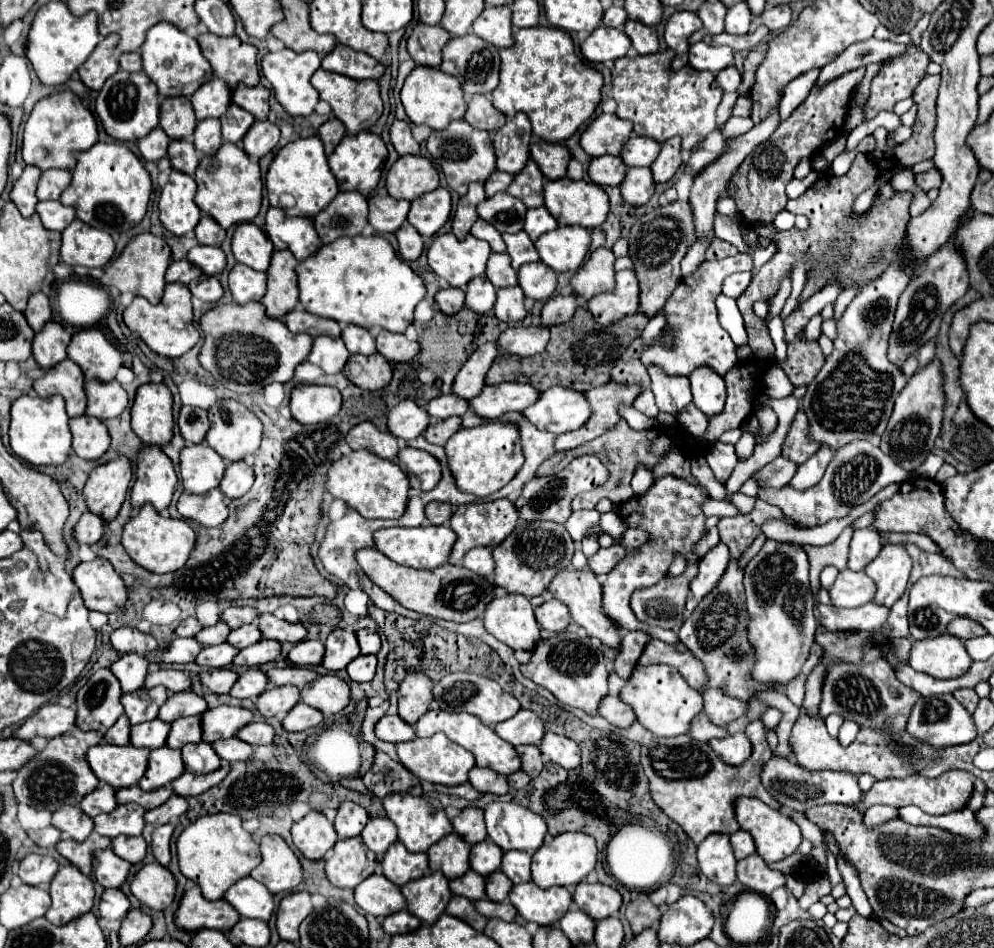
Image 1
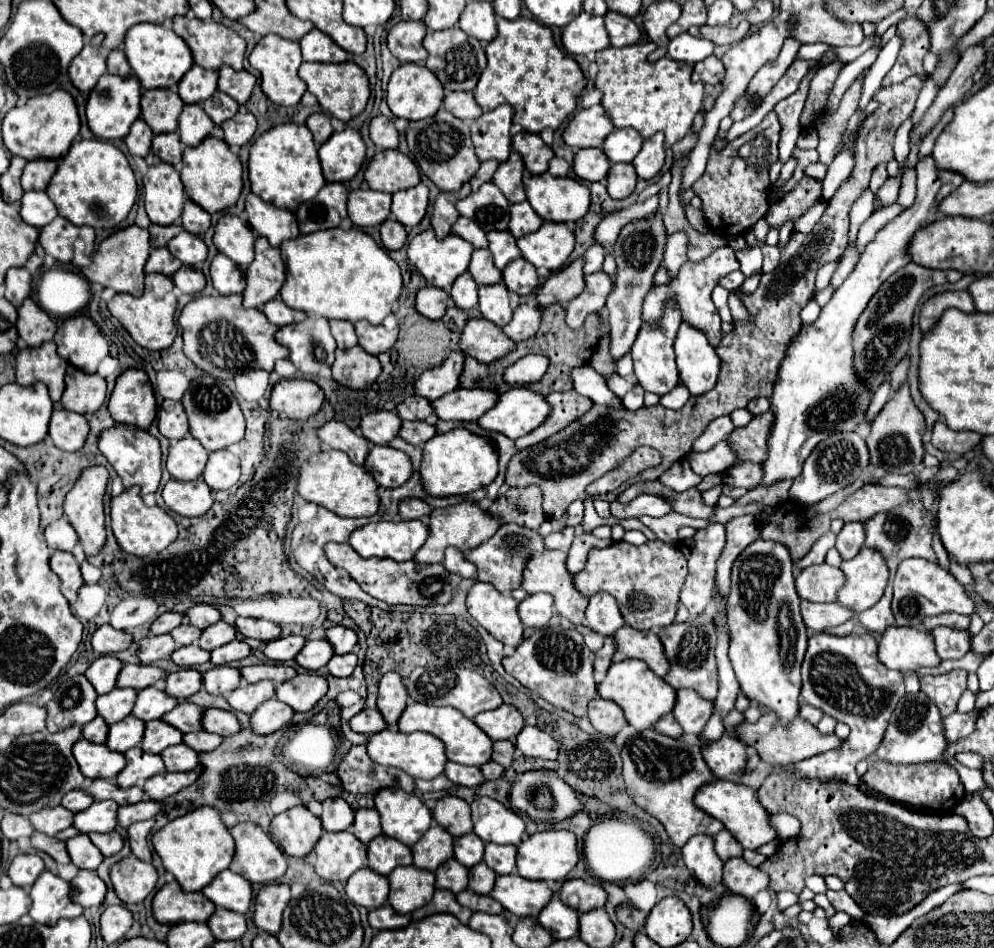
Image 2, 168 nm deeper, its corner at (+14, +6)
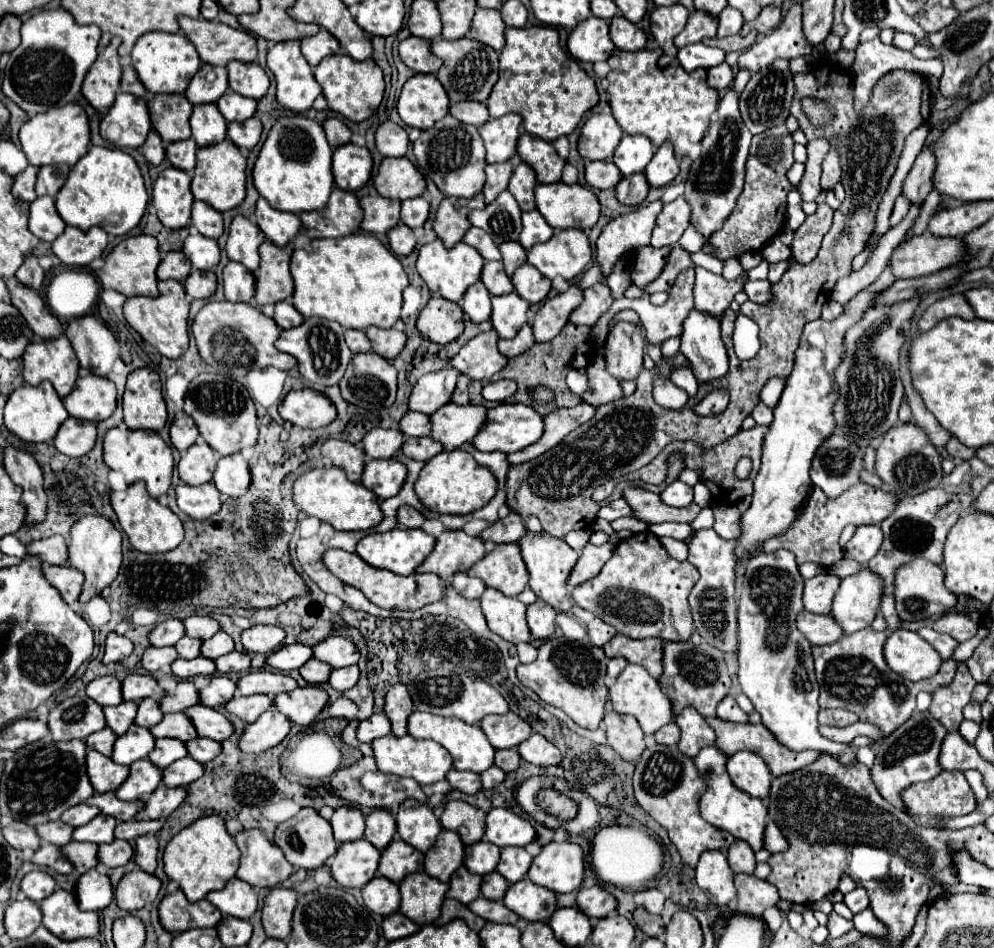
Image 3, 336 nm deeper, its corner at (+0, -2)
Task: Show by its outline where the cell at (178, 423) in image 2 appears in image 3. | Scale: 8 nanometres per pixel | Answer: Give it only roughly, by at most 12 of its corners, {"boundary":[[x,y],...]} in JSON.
{"boundary":[[185,411],[171,423],[171,443],[181,453],[197,443],[199,431]]}

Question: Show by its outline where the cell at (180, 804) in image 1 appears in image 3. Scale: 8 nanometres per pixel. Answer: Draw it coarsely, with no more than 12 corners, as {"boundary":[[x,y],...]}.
{"boundary":[[119,821],[117,839],[133,841],[157,833],[161,821]]}

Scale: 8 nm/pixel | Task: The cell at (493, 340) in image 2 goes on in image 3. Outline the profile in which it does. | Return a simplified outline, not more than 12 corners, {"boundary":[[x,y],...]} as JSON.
{"boundary":[[495,329],[461,347],[451,365],[471,379],[489,379],[509,361]]}

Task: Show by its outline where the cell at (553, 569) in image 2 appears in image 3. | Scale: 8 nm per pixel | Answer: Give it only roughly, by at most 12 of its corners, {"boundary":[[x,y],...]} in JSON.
{"boundary":[[527,535],[521,555],[533,593],[573,613],[567,587],[579,553],[563,539]]}

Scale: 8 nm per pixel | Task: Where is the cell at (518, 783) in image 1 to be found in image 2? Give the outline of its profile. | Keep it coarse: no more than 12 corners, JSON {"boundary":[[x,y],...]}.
{"boundary":[[499,763],[481,765],[485,779],[499,779],[505,773]]}

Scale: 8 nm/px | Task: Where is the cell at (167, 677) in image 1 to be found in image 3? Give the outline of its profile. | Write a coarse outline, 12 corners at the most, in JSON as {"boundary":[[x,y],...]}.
{"boundary":[[131,673],[123,679],[123,699],[139,703],[163,697],[153,675]]}

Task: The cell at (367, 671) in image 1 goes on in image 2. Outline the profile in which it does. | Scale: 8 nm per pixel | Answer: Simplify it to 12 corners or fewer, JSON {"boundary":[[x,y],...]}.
{"boundary":[[355,653],[333,655],[329,675],[349,677],[357,665]]}

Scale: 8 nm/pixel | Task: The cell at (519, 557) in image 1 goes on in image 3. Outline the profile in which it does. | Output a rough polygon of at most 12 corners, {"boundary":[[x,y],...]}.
{"boundary":[[519,543],[495,545],[467,573],[517,597],[529,581]]}

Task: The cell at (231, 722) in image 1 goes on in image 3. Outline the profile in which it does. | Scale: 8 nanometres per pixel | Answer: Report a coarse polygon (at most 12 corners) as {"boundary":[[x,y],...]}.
{"boundary":[[185,713],[165,715],[151,733],[181,741],[197,739]]}

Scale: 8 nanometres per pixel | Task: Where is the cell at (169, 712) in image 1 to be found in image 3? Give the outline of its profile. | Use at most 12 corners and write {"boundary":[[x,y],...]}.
{"boundary":[[143,699],[135,723],[151,729],[163,719],[159,701]]}

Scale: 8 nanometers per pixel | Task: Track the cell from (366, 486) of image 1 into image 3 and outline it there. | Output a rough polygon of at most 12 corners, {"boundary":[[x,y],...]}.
{"boundary":[[325,465],[301,475],[301,511],[339,531],[383,521],[377,495]]}

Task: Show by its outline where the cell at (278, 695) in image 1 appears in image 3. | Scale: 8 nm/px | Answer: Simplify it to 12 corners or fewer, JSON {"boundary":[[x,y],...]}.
{"boundary":[[235,695],[227,711],[253,723],[273,707],[269,695]]}

